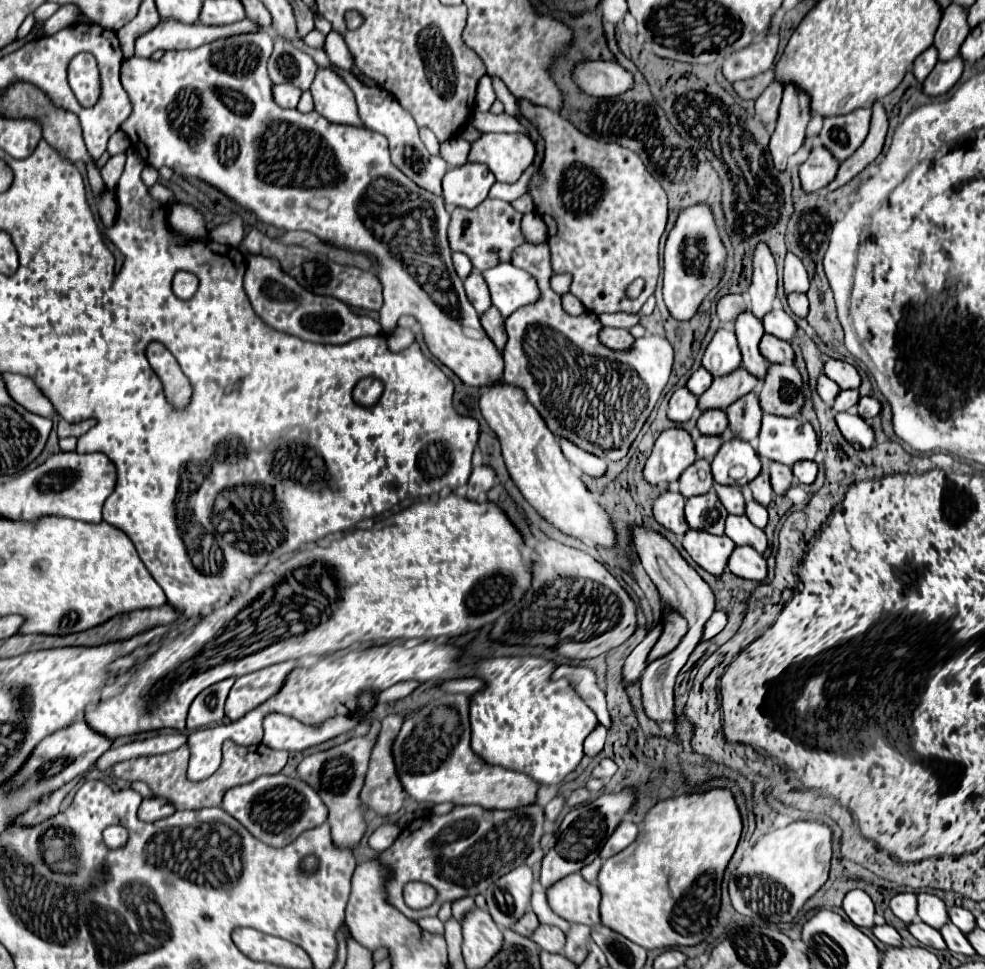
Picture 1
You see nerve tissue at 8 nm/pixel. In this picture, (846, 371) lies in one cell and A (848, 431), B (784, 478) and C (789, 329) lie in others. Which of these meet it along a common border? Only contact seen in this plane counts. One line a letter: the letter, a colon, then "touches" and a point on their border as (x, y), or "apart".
A: apart
B: apart
C: apart

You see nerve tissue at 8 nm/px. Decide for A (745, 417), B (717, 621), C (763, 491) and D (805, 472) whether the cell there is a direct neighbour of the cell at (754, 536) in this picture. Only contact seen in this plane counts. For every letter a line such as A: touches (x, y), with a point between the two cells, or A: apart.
A: apart
B: apart
C: apart
D: apart

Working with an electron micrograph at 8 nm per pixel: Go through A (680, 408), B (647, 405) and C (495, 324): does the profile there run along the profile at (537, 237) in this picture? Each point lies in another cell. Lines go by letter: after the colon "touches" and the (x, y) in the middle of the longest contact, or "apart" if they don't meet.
A: apart
B: touches (534, 244)
C: apart

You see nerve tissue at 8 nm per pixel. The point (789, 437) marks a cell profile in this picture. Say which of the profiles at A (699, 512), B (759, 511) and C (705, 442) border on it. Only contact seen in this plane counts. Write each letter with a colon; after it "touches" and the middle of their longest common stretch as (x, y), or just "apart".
A: apart
B: apart
C: apart

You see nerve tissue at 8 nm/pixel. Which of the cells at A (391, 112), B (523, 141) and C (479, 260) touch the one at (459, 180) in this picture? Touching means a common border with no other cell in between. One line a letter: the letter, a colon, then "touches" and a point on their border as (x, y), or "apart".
A: touches (441, 181)
B: touches (486, 166)
C: touches (469, 208)

